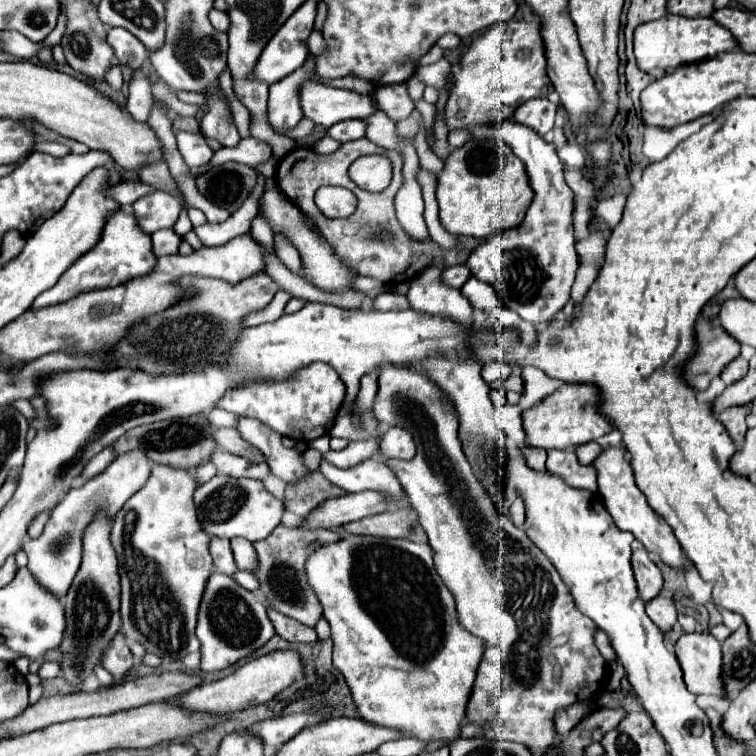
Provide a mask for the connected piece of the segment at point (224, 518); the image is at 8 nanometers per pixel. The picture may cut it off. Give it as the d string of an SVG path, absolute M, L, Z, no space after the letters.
M216 475L208 483L200 485L194 493L198 521L208 535L218 537L244 537L248 541L266 539L274 527L280 525L284 513L284 501L276 499L256 479L234 479L228 475Z

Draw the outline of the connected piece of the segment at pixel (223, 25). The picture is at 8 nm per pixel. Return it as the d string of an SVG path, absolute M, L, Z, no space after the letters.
M212 9L212 11L208 13L208 17L210 17L210 23L212 23L212 25L214 25L218 31L228 31L230 21L228 21L228 15L226 15L224 11Z

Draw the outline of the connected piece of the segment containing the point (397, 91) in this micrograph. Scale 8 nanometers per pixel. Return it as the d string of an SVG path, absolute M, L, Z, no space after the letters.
M406 83L378 87L374 91L374 97L376 97L378 105L388 105L388 117L394 123L398 123L400 119L406 119L414 109L414 101L408 97Z

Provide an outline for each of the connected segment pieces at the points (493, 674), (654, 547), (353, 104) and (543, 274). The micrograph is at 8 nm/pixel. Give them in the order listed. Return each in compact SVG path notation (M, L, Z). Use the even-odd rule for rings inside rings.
M380 363L376 371L378 395L372 409L374 415L366 415L364 423L362 417L340 409L330 435L344 437L348 441L368 439L376 435L376 419L388 427L400 427L412 433L416 457L406 463L388 463L388 467L398 475L412 509L418 513L418 523L426 531L434 551L436 571L456 599L456 611L462 627L480 637L486 645L468 703L468 711L472 711L468 713L468 721L484 723L484 737L520 741L526 743L530 751L536 749L544 755L546 747L554 743L554 711L576 701L586 701L604 687L606 661L594 645L596 625L576 609L568 587L562 579L558 579L558 573L546 555L542 555L534 541L522 529L514 527L514 523L506 519L506 515L502 515L494 501L486 495L458 441L458 417L454 417L450 397L426 373L410 369L408 365Z
M608 447L596 459L594 467L598 471L600 497L604 501L606 511L612 515L616 527L622 529L622 531L632 533L646 547L646 551L656 553L660 557L660 561L666 563L668 567L684 569L686 565L692 565L692 561L682 551L678 539L674 539L674 533L670 531L670 527L666 527L666 523L662 523L662 519L658 519L658 515L654 515L654 511L650 511L646 495L638 489L638 485L634 481L634 471L630 467L626 451L622 447Z
M314 81L302 85L300 103L304 115L322 127L332 127L346 119L368 119L376 113L376 103L370 95L334 89Z
M512 117L506 119L502 125L504 125L504 133L502 133L504 141L508 145L512 145L516 157L520 161L524 161L524 165L526 165L526 173L528 173L530 185L534 189L534 199L532 199L532 203L530 203L530 207L526 211L526 217L524 217L522 225L518 225L514 229L508 229L508 231L504 231L500 235L490 237L486 243L482 243L468 257L466 265L470 267L470 271L472 271L472 275L476 279L486 281L496 289L500 301L508 309L516 311L520 317L524 317L532 325L542 325L542 323L548 323L568 303L572 283L574 283L574 277L576 277L576 269L578 269L578 253L574 249L576 239L574 239L574 227L572 227L574 225L574 219L572 219L574 193L564 181L562 163L560 163L560 159L556 155L556 145L554 143L548 143L534 129L516 123Z

